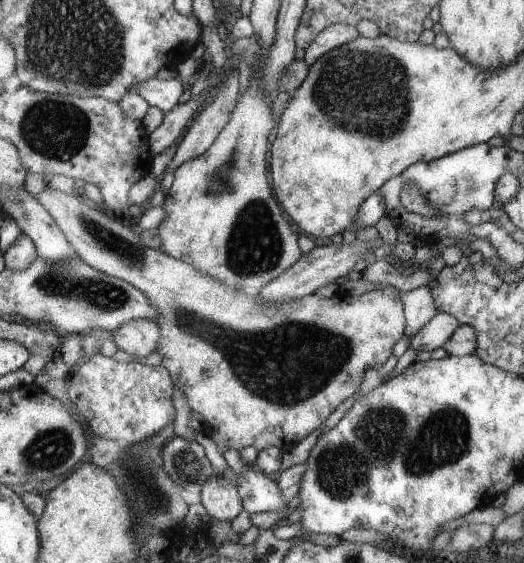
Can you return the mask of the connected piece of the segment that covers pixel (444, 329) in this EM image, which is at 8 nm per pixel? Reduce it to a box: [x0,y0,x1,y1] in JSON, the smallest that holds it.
[410,311,461,355]

